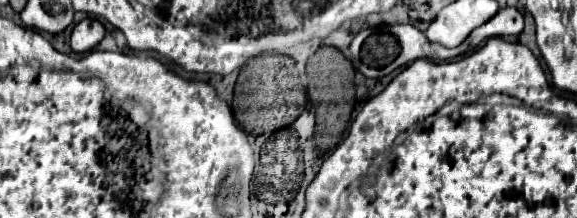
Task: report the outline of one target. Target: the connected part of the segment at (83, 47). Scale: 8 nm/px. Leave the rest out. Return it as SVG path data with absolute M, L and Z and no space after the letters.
M85 18L79 24L75 24L71 32L71 48L75 52L89 52L93 46L101 42L103 34L105 34L105 28L99 20Z

